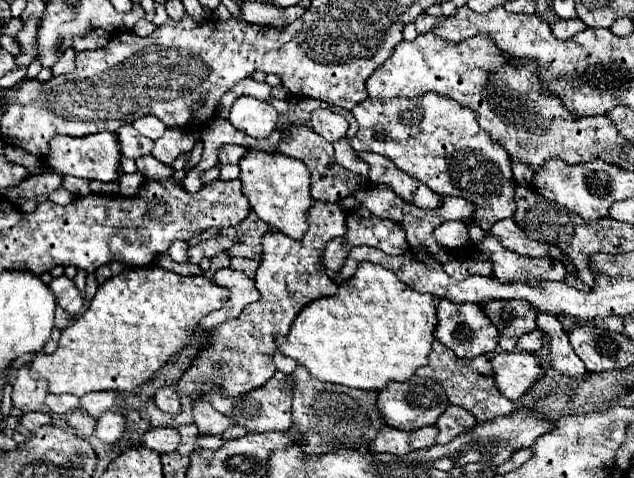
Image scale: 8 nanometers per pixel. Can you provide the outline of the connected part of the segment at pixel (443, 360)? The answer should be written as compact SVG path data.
M437 339L433 343L433 349L431 349L427 365L419 367L419 371L415 371L415 375L429 377L429 379L441 383L441 387L445 389L449 401L453 405L467 407L477 417L477 421L489 421L489 419L495 419L499 415L509 415L515 409L519 409L517 401L511 401L511 399L507 399L505 395L501 395L497 391L497 387L493 383L493 369L491 369L491 363L489 363L489 359L485 355L463 363L463 361L459 361L455 357L455 353L451 349L443 347L443 343L439 343Z

